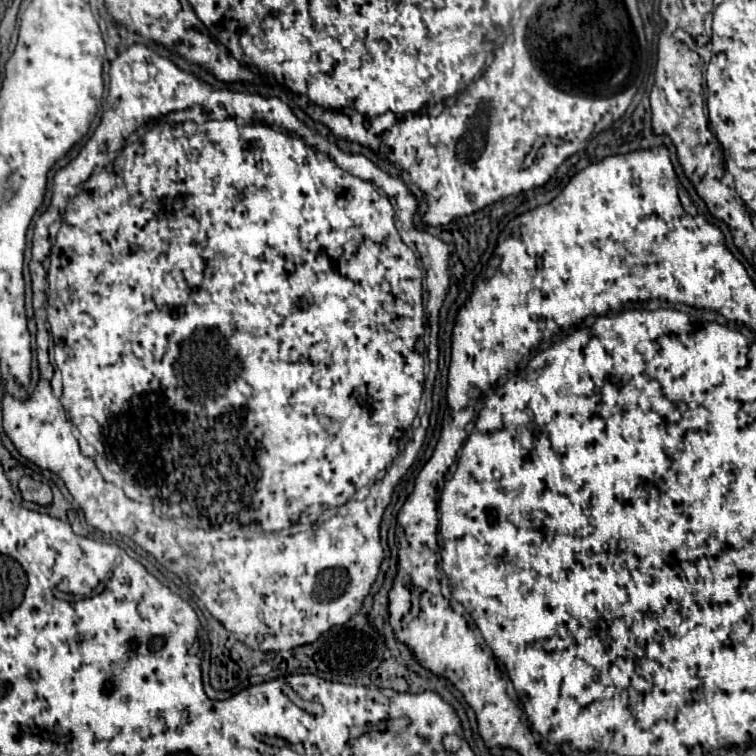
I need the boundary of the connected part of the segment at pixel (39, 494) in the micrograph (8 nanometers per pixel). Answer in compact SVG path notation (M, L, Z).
M23 476L19 480L19 490L23 494L23 500L27 500L27 502L35 502L35 504L47 506L53 500L51 488L47 484L39 482L39 480L33 480L31 476Z

